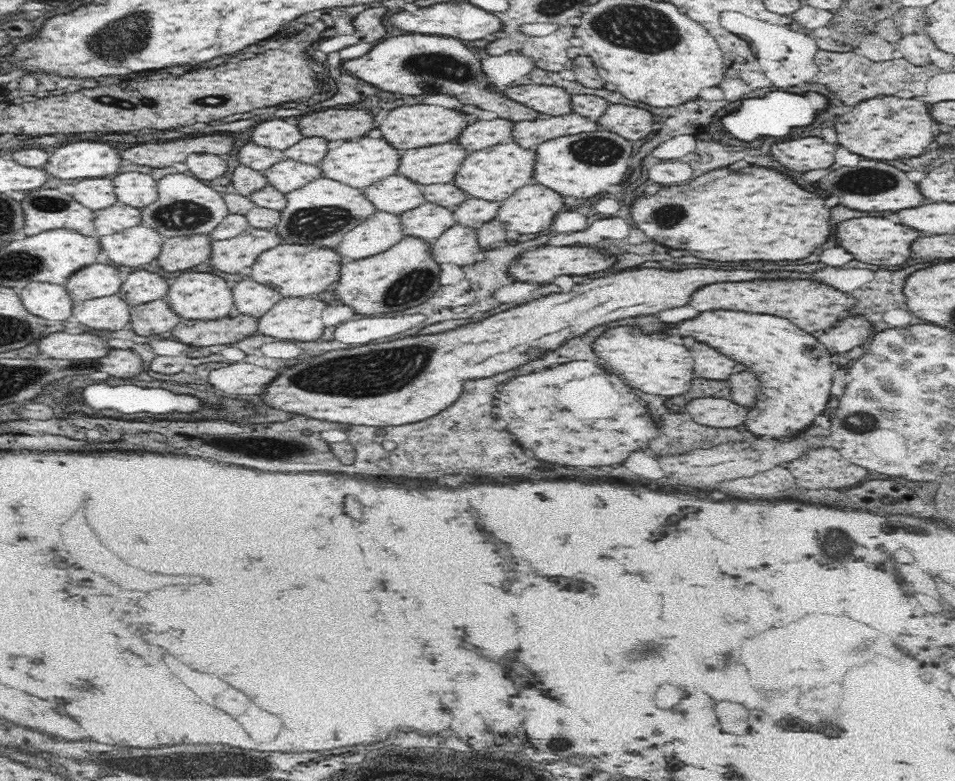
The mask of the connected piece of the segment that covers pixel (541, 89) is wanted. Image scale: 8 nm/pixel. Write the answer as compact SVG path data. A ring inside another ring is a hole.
M529 84L507 86L504 93L518 102L549 116L560 116L573 112L572 94L563 86Z

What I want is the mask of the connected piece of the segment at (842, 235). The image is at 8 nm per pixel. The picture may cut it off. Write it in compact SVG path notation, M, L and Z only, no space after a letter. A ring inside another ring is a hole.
M862 216L862 218L850 218L850 220L844 220L840 224L836 224L834 228L834 238L836 238L836 244L840 248L844 248L846 252L850 252L854 256L854 260L860 260L860 262L868 262L868 264L880 264L880 260L888 260L892 254L900 254L904 258L908 258L910 254L910 242L918 236L914 230L910 228L904 228L900 224L894 224L886 218L874 218L874 216Z

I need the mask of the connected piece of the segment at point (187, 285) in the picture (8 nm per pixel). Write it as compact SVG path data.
M186 271L171 281L169 292L164 297L178 316L185 320L217 320L236 310L233 289L228 286L228 280L212 272Z

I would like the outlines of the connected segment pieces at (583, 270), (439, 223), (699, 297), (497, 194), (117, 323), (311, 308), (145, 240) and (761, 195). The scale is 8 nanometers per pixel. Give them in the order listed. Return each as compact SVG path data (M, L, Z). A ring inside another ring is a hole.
M539 246L535 250L528 251L524 255L514 258L508 264L506 270L508 277L513 281L526 282L528 284L552 284L558 276L582 276L598 270L606 270L612 266L612 258L606 258L604 252L594 248L578 248L578 246Z
M427 201L401 215L408 235L428 241L437 239L457 223L454 207L440 206L437 202Z
M754 280L754 282L738 282L738 284L726 282L726 284L704 286L692 296L690 306L694 306L698 312L714 310L714 308L734 308L734 310L776 314L792 320L806 332L814 332L824 328L829 330L834 324L839 324L840 316L846 316L848 310L856 306L856 298L832 286L822 286L818 282L808 282L808 280Z
M516 140L471 151L458 169L454 182L461 186L470 197L486 200L506 200L514 191L534 182L538 155L536 148L524 148Z
M120 293L101 296L75 302L73 319L89 329L119 331L131 322L131 308Z
M283 296L261 317L259 332L277 339L316 341L327 328L322 313L331 306L317 296Z
M140 224L101 237L103 253L114 265L144 266L159 258L167 239L159 230Z
M750 166L730 172L728 168L712 170L696 177L690 184L662 186L656 194L636 197L630 206L632 222L648 238L658 244L688 250L692 256L716 262L744 262L744 260L796 260L806 258L830 236L830 210L822 206L822 198L796 186L795 182L771 168ZM676 208L680 218L676 224L662 222L660 214Z

